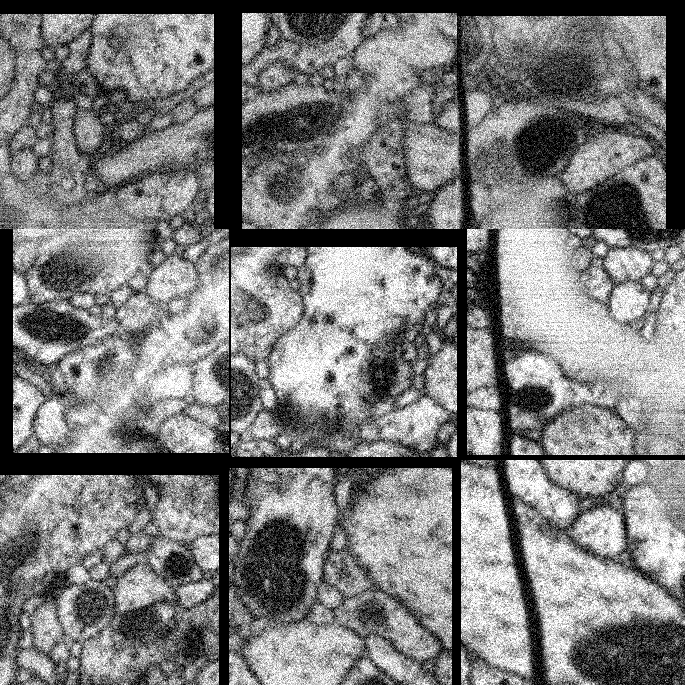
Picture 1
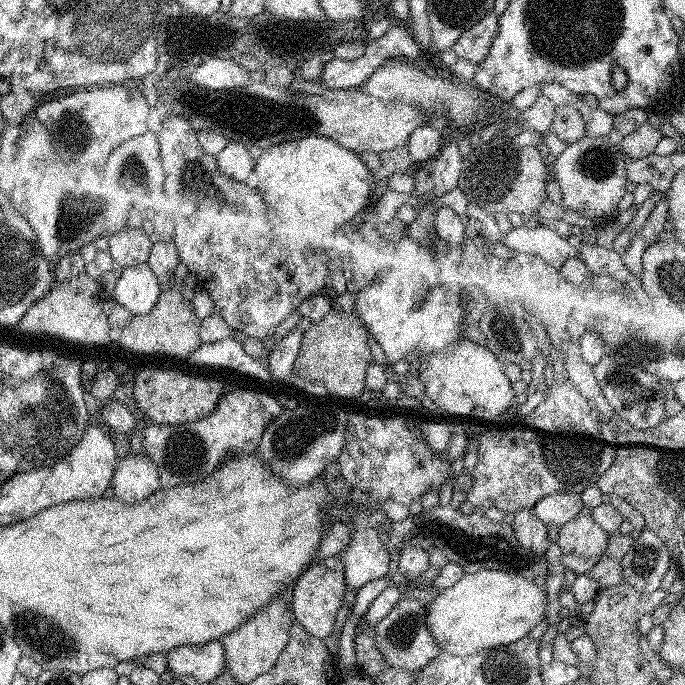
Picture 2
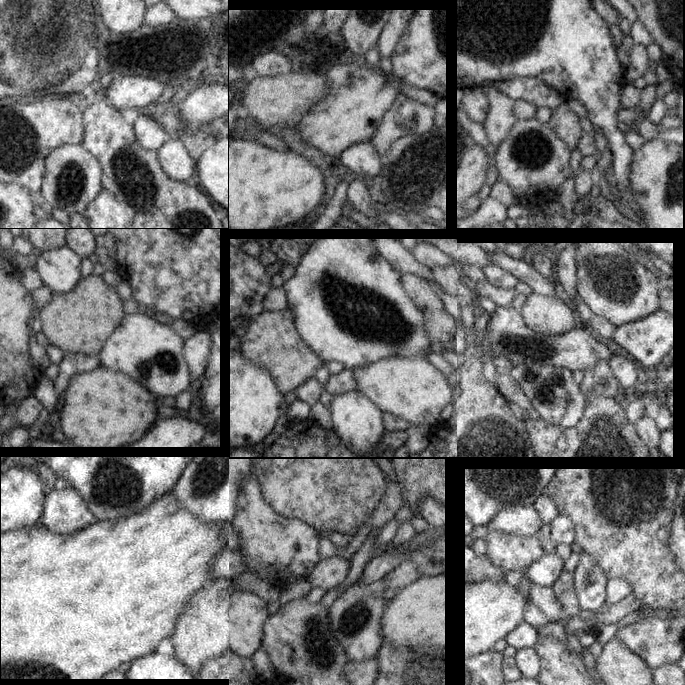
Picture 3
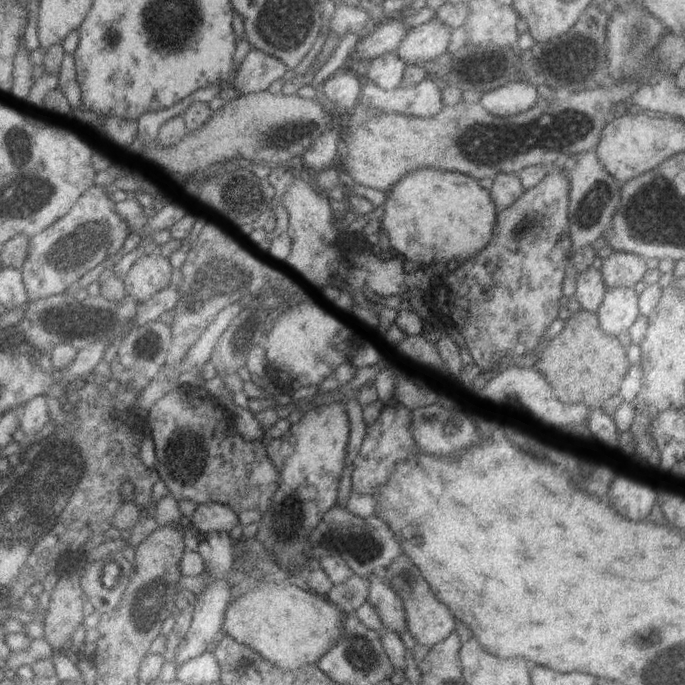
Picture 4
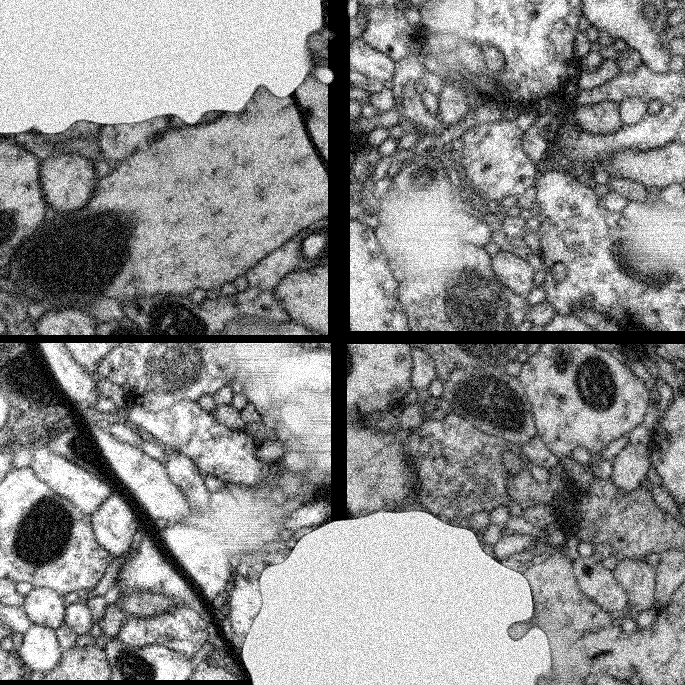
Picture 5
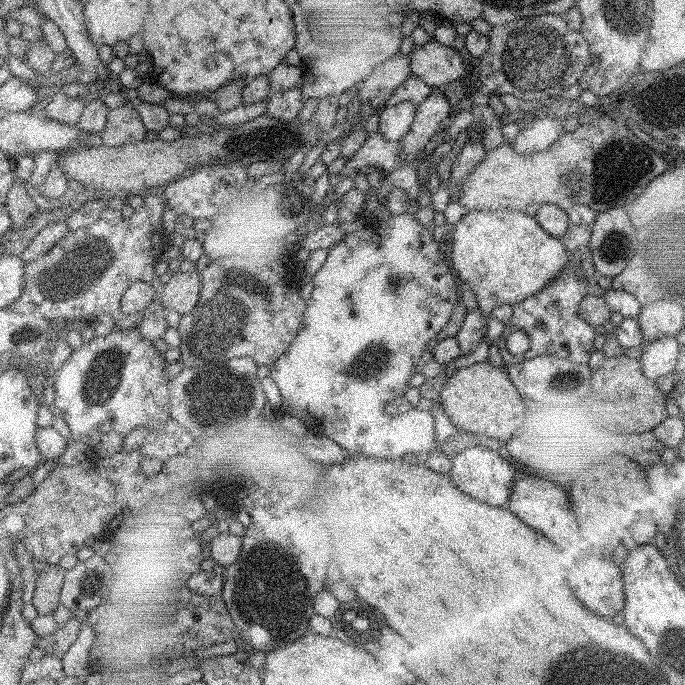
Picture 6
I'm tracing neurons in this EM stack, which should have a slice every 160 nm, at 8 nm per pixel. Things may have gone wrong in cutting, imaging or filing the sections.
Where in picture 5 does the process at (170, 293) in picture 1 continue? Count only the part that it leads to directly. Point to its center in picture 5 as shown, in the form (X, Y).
(517, 274)

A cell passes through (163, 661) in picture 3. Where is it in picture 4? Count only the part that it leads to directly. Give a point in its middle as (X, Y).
(547, 684)

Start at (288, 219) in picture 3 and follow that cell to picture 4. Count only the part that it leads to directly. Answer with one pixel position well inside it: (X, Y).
(438, 218)

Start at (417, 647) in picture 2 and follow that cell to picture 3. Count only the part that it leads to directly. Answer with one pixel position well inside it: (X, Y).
(356, 618)

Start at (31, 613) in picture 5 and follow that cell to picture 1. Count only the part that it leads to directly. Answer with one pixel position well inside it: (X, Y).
(630, 264)

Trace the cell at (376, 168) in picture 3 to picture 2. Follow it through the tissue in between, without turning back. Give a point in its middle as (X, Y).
(425, 145)

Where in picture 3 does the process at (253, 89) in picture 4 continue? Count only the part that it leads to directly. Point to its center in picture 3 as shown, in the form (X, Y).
(402, 14)

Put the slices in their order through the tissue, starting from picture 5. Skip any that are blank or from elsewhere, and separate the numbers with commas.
5, 6, 1, 4, 2, 3

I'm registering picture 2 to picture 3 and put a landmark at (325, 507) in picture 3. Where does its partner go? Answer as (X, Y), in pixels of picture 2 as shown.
(405, 487)

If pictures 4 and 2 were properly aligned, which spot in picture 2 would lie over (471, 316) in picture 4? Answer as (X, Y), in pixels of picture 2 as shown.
(275, 294)

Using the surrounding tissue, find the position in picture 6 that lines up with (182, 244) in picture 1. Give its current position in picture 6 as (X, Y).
(185, 262)

